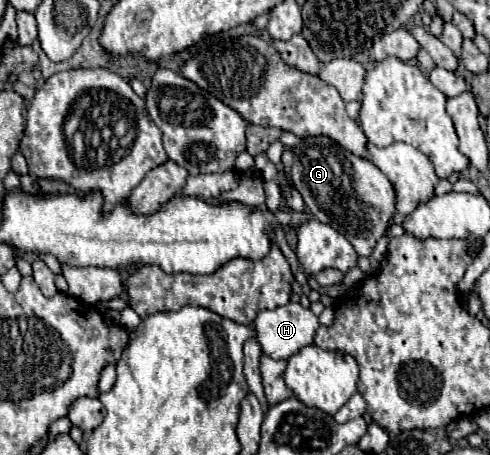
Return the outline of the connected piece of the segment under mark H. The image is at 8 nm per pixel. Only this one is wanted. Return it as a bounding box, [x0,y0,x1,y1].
[254,301,320,361]

